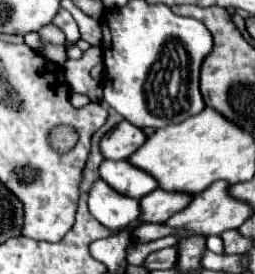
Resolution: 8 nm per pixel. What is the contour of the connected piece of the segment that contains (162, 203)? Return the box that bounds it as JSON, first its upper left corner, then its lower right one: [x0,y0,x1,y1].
[140,188,190,224]

